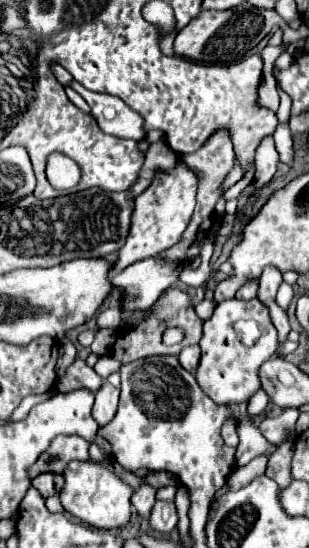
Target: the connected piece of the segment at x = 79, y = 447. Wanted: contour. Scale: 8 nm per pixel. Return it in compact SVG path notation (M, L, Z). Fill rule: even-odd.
M56 437L56 441L52 441L50 447L30 467L30 477L34 479L42 473L64 475L64 469L70 461L90 461L88 447L90 443L82 437Z

